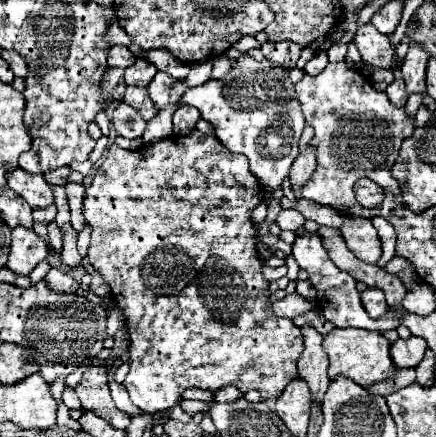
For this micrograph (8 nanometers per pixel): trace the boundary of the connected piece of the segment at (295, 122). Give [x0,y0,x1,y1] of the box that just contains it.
[140,54,304,192]

